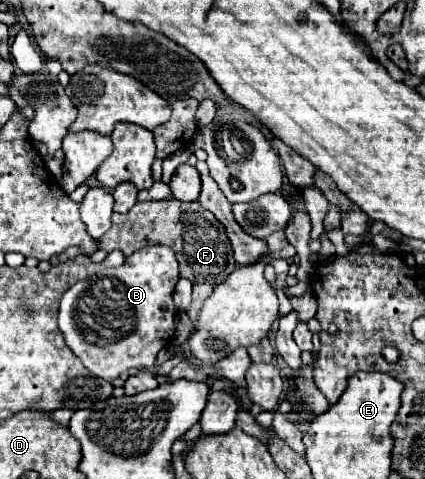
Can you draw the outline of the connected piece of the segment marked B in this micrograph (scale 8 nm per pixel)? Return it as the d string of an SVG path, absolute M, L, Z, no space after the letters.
M144 246L136 250L132 256L124 260L118 268L108 268L88 276L86 280L78 280L72 288L68 288L60 300L58 310L58 328L64 336L66 346L82 360L82 364L98 378L114 380L122 372L138 370L138 366L152 368L156 362L156 354L168 346L176 328L176 308L172 302L172 294L178 284L178 262L174 250L168 246Z

